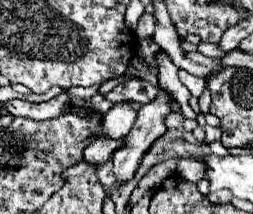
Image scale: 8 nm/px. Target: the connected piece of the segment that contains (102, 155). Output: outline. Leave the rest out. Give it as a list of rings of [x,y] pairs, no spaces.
[[[98,136],[96,142],[90,144],[90,146],[84,150],[84,162],[90,164],[90,166],[94,166],[94,168],[98,168],[98,166],[106,164],[106,162],[112,158],[114,150],[118,150],[120,146],[124,146],[124,138],[112,140],[112,138],[108,138],[108,136]]]

